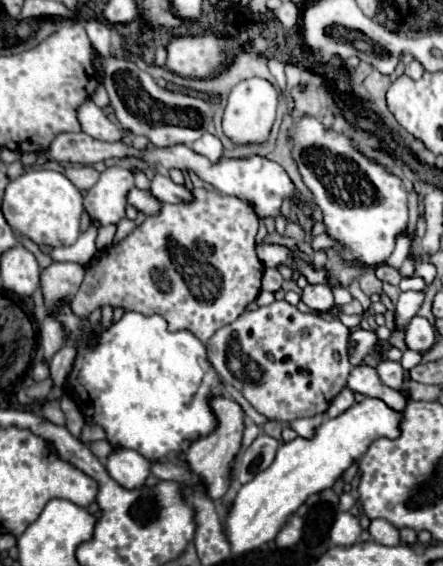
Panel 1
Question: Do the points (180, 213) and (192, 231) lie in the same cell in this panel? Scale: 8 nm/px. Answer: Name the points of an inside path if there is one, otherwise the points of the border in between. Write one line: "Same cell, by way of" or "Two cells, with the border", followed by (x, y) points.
Same cell, by way of (192, 226)

